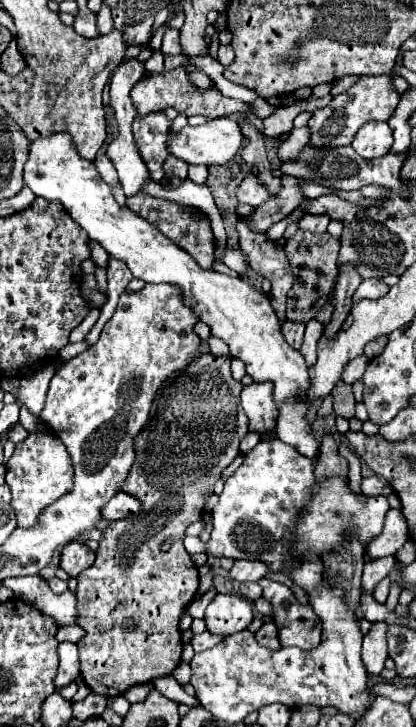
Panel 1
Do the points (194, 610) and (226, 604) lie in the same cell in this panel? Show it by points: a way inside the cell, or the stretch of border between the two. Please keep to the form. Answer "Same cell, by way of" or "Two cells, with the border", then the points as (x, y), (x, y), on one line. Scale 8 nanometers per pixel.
Two cells, with the border (203, 618), (206, 609), (208, 608), (208, 605), (210, 605), (210, 603), (216, 598), (217, 593)

